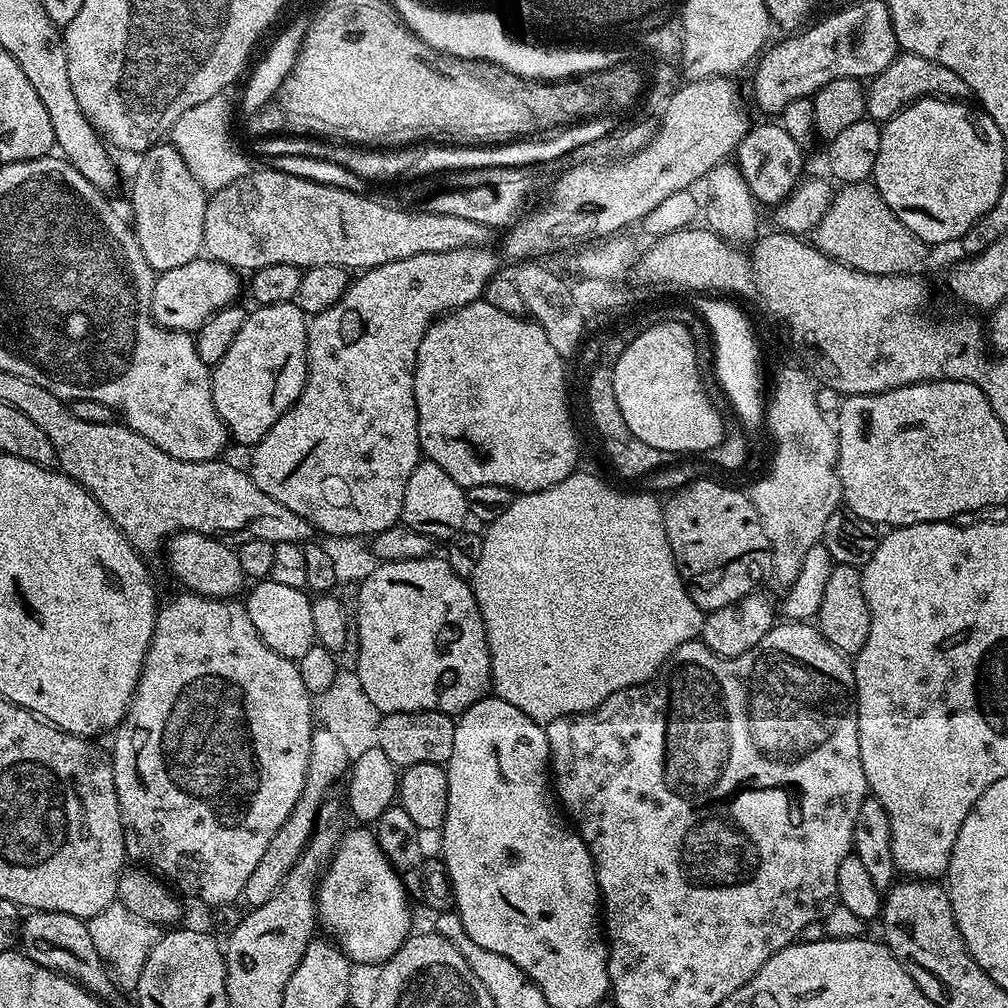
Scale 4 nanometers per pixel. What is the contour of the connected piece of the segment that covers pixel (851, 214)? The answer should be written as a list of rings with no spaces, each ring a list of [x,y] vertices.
[[[872,182],[846,184],[833,195],[831,206],[816,223],[814,243],[833,260],[875,276],[915,273],[930,252],[929,245],[922,242],[914,230],[906,230],[898,214],[886,206],[882,194]]]

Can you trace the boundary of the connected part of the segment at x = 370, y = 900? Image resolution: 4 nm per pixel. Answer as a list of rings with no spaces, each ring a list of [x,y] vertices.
[[[356,826],[356,829],[345,831],[328,867],[324,869],[316,890],[316,915],[327,935],[348,955],[353,965],[383,965],[397,950],[404,945],[409,935],[408,927],[412,924],[412,912],[408,909],[408,892],[401,873],[392,869],[392,864],[381,850],[375,835],[367,827]]]

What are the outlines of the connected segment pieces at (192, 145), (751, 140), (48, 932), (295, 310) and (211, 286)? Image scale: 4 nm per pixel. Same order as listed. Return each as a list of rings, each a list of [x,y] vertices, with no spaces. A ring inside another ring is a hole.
[[[221,94],[206,98],[206,102],[198,102],[198,106],[190,106],[190,110],[174,122],[170,133],[170,142],[178,154],[182,154],[182,162],[186,162],[190,174],[194,174],[208,194],[230,186],[250,171],[247,158],[232,145],[232,108],[228,105],[228,98]]]
[[[764,122],[749,127],[734,153],[734,163],[739,168],[746,186],[750,186],[753,196],[761,205],[781,204],[795,190],[802,179],[800,171],[804,168],[802,145],[786,132],[780,122]]]
[[[43,910],[29,911],[20,925],[19,947],[25,956],[38,962],[38,966],[46,966],[58,974],[70,977],[75,984],[81,984],[85,990],[105,1002],[111,1001],[111,996],[118,991],[107,963],[94,948],[87,923],[76,916]]]
[[[261,304],[248,312],[242,330],[234,338],[230,350],[211,369],[214,406],[228,428],[228,435],[240,444],[255,446],[264,435],[286,414],[288,407],[302,394],[308,377],[308,325],[301,308],[295,304]]]
[[[197,258],[186,262],[186,266],[174,266],[174,270],[166,270],[156,277],[154,294],[152,295],[152,317],[162,328],[169,328],[172,332],[187,332],[195,334],[210,317],[218,310],[227,308],[229,304],[237,303],[240,288],[242,292],[242,280],[240,280],[233,269],[227,268],[225,264],[219,264],[211,258]]]

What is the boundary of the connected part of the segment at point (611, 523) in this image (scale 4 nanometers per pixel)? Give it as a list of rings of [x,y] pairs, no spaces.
[[[577,470],[546,490],[517,495],[506,510],[506,514],[502,514],[494,523],[487,525],[483,538],[482,558],[478,558],[478,566],[474,566],[470,583],[474,598],[478,602],[478,610],[482,614],[486,642],[490,650],[491,691],[506,702],[510,702],[510,706],[518,706],[522,714],[540,724],[546,726],[550,721],[563,716],[577,716],[580,712],[590,712],[602,702],[606,702],[610,694],[618,694],[618,690],[626,690],[635,684],[645,684],[667,662],[670,654],[678,650],[678,646],[697,639],[704,628],[706,613],[696,605],[694,598],[690,598],[684,579],[681,578],[678,566],[674,562],[670,538],[666,538],[661,501],[656,501],[648,492],[619,492],[618,489],[611,488],[606,481],[599,480],[598,477],[591,476],[583,470]]]

